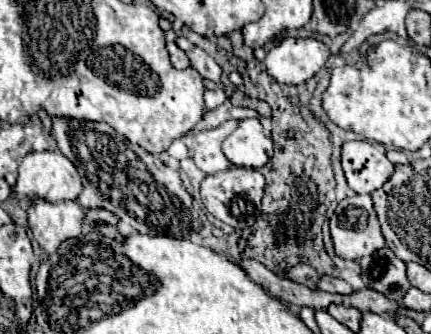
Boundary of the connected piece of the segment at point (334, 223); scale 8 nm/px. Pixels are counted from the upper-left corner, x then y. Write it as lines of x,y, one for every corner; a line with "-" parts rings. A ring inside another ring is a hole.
356,194
352,198
344,198
334,216
330,218
330,236
334,242
336,256
344,260
360,260
364,256
370,256
374,250
384,246
384,236
380,232
380,224
376,218
376,212
372,208
372,200
368,194

